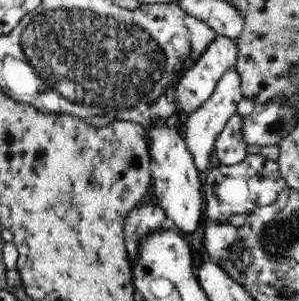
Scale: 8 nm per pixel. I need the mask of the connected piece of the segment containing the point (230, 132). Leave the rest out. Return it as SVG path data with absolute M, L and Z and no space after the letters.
M238 113L232 115L215 137L214 155L220 165L237 165L246 159L248 155L248 144L241 136L242 116Z

